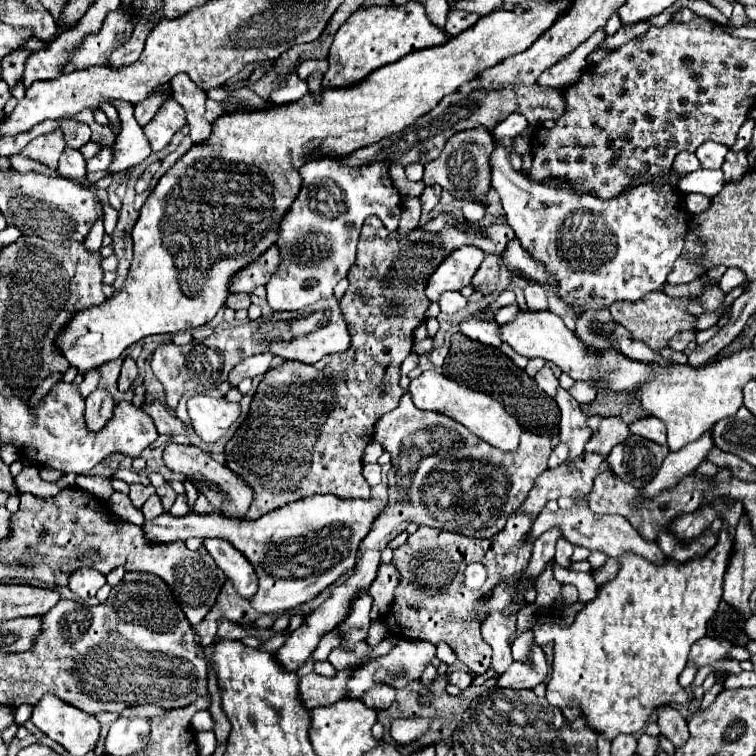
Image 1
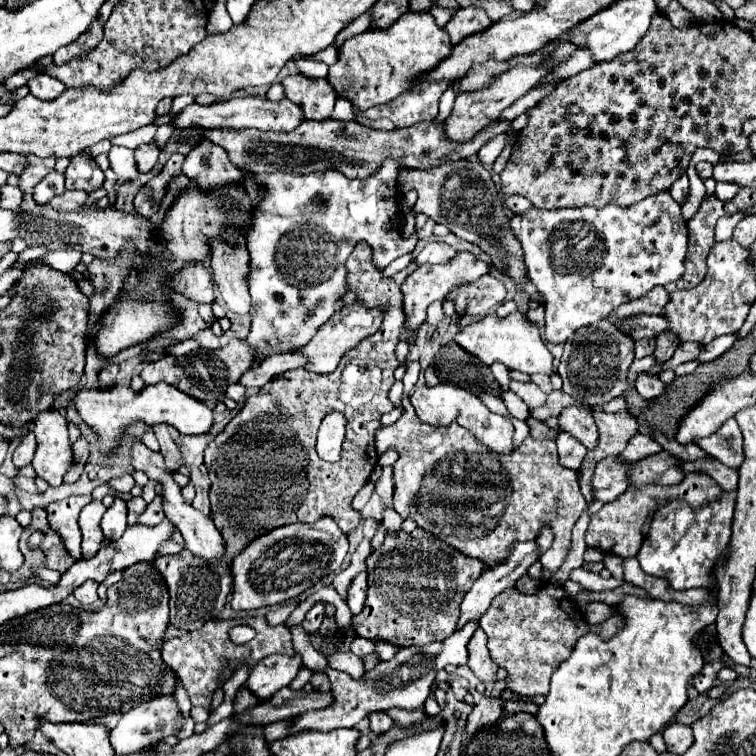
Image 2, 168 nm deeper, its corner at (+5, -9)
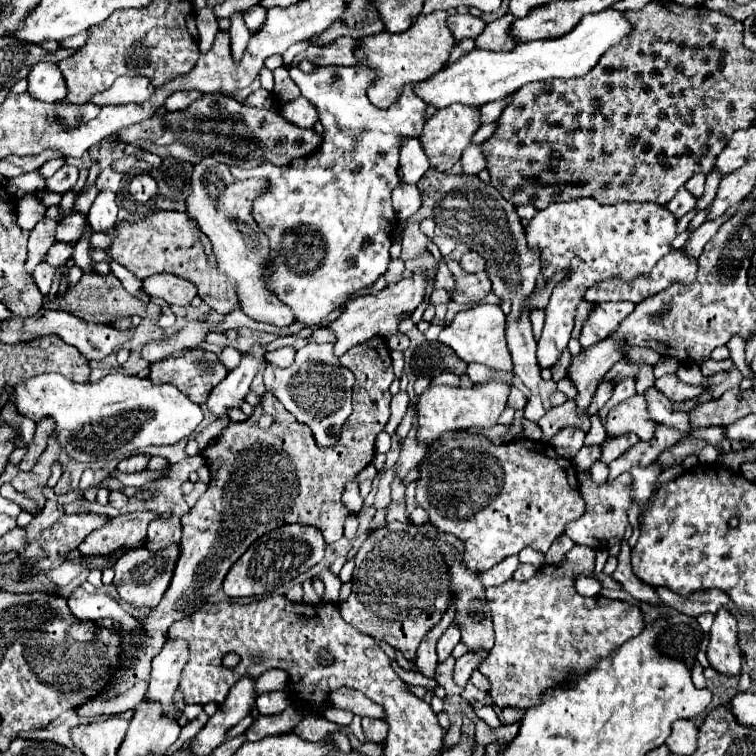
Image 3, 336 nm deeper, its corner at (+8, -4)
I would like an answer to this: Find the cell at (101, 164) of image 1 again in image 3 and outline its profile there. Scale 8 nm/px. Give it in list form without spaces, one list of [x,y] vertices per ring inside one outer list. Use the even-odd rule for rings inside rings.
[[[66,163],[62,165],[48,181],[46,181],[46,187],[48,191],[56,191],[56,193],[66,193],[70,191],[70,187],[78,181],[78,167]]]

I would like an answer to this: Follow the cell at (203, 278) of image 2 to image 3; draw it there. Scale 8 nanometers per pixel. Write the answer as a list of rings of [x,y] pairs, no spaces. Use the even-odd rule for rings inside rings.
[[[150,275],[142,281],[142,291],[148,297],[164,299],[170,305],[190,305],[196,297],[196,289],[192,283],[184,283],[184,279],[176,279],[174,275]]]

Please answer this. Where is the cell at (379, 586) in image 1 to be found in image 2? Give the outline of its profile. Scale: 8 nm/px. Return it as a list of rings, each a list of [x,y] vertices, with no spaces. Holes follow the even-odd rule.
[[[367,570],[357,574],[349,586],[349,592],[347,592],[347,606],[351,608],[351,612],[357,616],[361,614],[363,606],[365,606],[365,600],[367,600],[367,588],[369,588],[369,582],[367,582]]]

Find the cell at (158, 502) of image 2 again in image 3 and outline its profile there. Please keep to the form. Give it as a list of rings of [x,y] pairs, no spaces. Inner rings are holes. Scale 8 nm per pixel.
[[[134,511],[120,517],[114,517],[98,531],[92,531],[80,543],[82,557],[96,557],[96,555],[112,555],[118,549],[138,549],[146,543],[146,529],[158,513],[152,511]]]

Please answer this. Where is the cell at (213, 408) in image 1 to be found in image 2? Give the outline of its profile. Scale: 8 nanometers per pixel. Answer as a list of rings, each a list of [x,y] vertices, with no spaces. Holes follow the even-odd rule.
[[[159,382],[155,386],[145,386],[141,392],[133,392],[131,388],[125,388],[125,386],[113,386],[109,390],[99,390],[99,388],[81,390],[75,394],[73,402],[75,402],[81,418],[101,434],[99,446],[101,446],[101,452],[105,452],[105,454],[109,454],[117,446],[117,438],[135,420],[141,420],[149,426],[153,426],[157,422],[165,422],[165,424],[175,426],[181,434],[191,434],[191,436],[209,434],[213,428],[213,410],[211,408],[207,408],[199,400],[179,392],[175,386],[169,386],[163,382]]]

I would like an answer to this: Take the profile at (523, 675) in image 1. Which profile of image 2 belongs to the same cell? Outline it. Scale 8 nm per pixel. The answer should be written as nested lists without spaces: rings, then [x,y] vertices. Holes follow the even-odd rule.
[[[483,696],[481,702],[473,708],[473,712],[469,714],[467,718],[467,736],[473,736],[475,730],[487,726],[487,724],[493,724],[503,712],[505,712],[505,700],[501,696]]]

